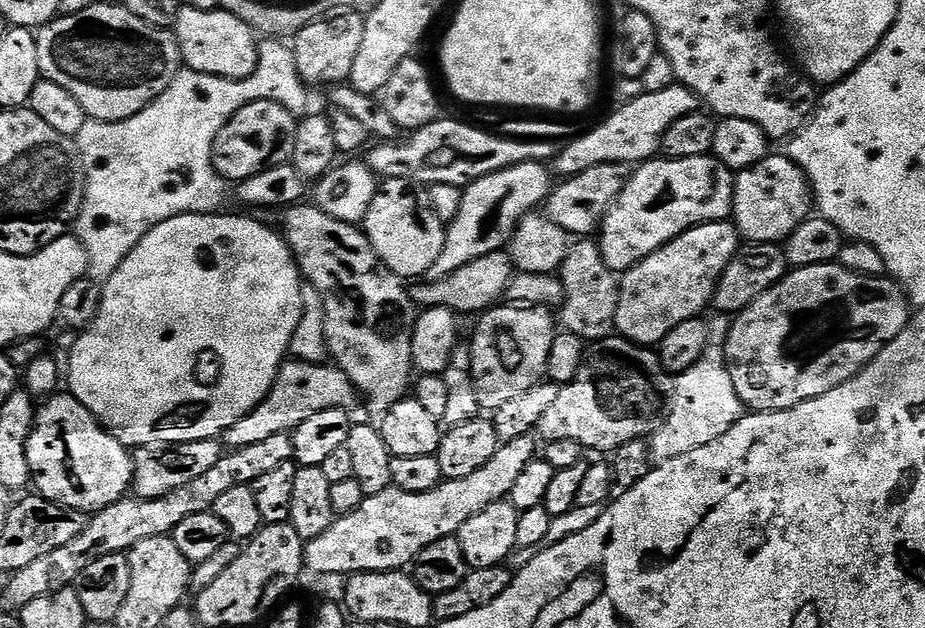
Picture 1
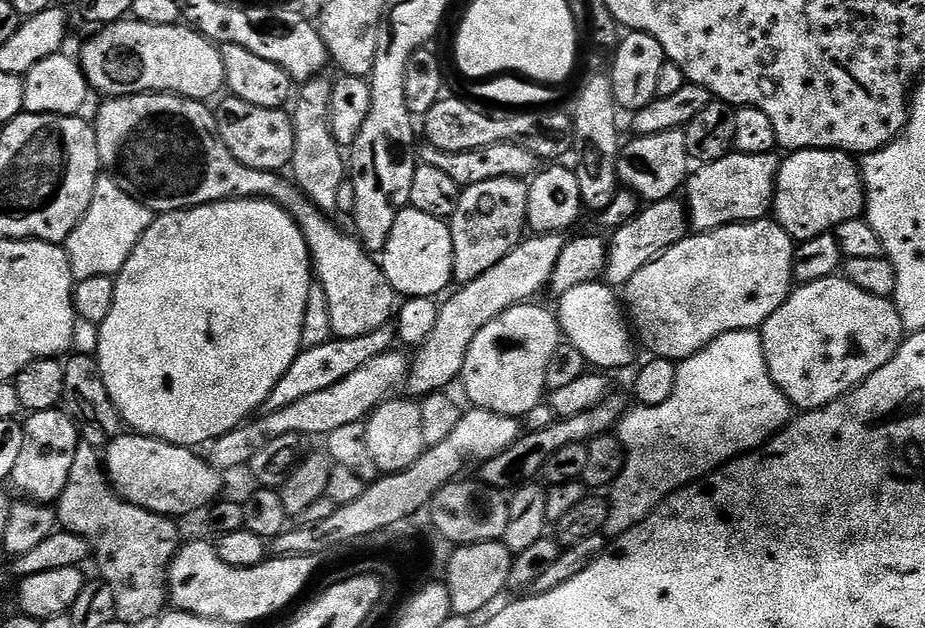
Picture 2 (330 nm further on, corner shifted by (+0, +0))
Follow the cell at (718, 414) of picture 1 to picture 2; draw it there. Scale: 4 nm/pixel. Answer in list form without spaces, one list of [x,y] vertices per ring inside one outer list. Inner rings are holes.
[[[756,330],[722,334],[698,354],[679,361],[674,394],[670,394],[662,406],[636,406],[633,409],[633,412],[632,409],[625,411],[618,425],[618,435],[624,446],[624,469],[610,492],[606,532],[612,538],[629,532],[635,524],[641,524],[662,501],[684,485],[707,477],[721,466],[763,448],[794,419],[791,402],[770,378],[762,338]]]

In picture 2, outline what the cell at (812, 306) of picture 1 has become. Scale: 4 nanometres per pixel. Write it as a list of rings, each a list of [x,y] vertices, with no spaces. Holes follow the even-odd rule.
[[[840,274],[799,285],[788,295],[787,302],[770,314],[759,333],[770,378],[791,402],[793,409],[804,412],[814,412],[817,408],[833,404],[870,378],[870,374],[882,370],[906,339],[904,323],[891,299],[883,300],[874,294],[866,294],[866,290],[858,290],[854,282],[845,280]]]

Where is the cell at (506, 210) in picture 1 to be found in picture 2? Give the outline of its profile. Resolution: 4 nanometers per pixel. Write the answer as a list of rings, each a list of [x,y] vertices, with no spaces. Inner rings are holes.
[[[387,323],[365,336],[345,340],[333,338],[322,346],[301,350],[294,358],[290,370],[282,374],[278,386],[274,386],[274,390],[266,398],[263,411],[265,413],[277,412],[290,406],[292,402],[298,402],[300,398],[307,398],[310,394],[318,394],[320,390],[327,390],[329,386],[334,386],[334,382],[342,382],[342,378],[354,374],[354,370],[366,366],[366,362],[378,358],[384,352],[393,351],[397,340],[395,327]]]

